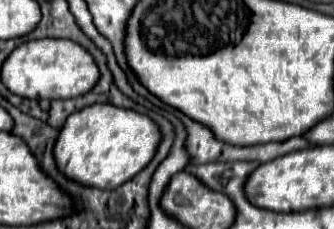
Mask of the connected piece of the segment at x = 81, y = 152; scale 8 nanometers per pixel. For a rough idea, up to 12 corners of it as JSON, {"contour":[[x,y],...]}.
{"contour":[[93,104],[65,120],[57,170],[115,190],[151,162],[147,116]]}

